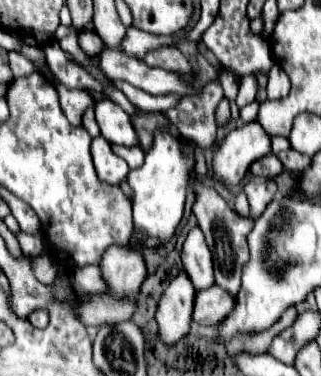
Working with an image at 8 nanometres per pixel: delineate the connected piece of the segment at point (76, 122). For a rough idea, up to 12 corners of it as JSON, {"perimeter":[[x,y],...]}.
{"perimeter":[[58,84],[62,112],[72,126],[82,126],[82,114],[94,102],[82,90]]}

